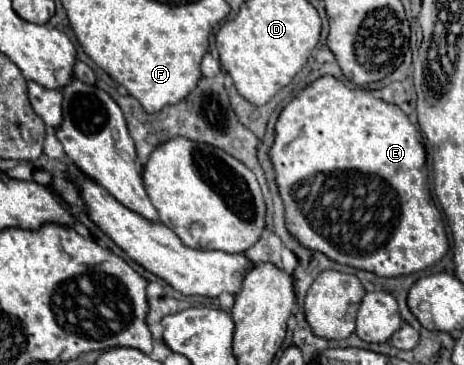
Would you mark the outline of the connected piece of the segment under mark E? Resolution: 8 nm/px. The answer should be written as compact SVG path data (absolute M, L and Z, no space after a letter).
M320 76L284 106L274 130L276 138L268 158L272 158L286 208L286 228L304 248L378 276L420 272L446 254L448 238L428 190L422 136L398 106L386 104L362 88L348 88L334 76Z

